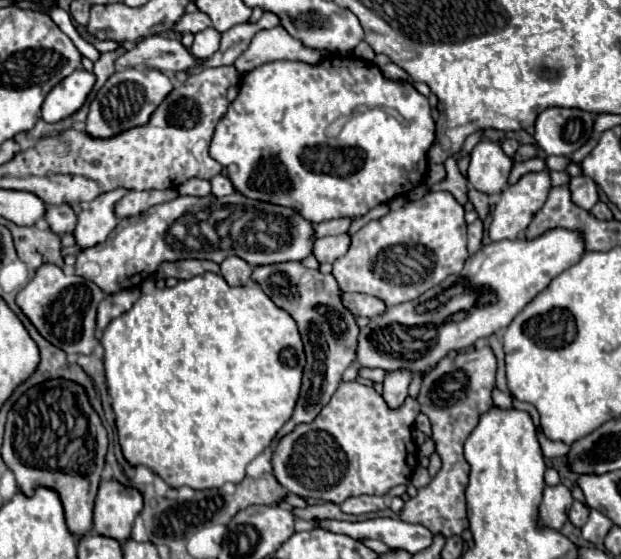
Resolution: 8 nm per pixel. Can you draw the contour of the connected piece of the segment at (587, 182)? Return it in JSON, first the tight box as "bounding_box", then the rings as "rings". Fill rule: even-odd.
{"bounding_box":[571,176,599,210],"rings":[[[589,176],[571,178],[571,198],[577,206],[589,210],[599,200],[599,186]]]}

